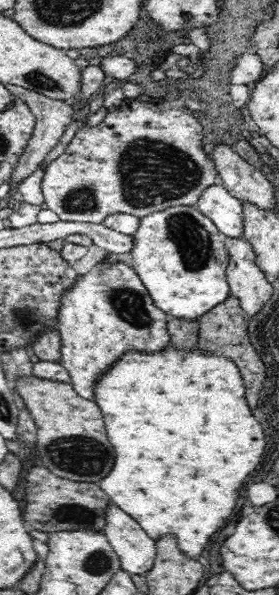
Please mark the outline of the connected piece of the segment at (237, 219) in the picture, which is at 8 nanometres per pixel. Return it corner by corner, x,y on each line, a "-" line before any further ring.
217,182
203,191
197,209
209,216
223,237
241,236
244,230
242,201

